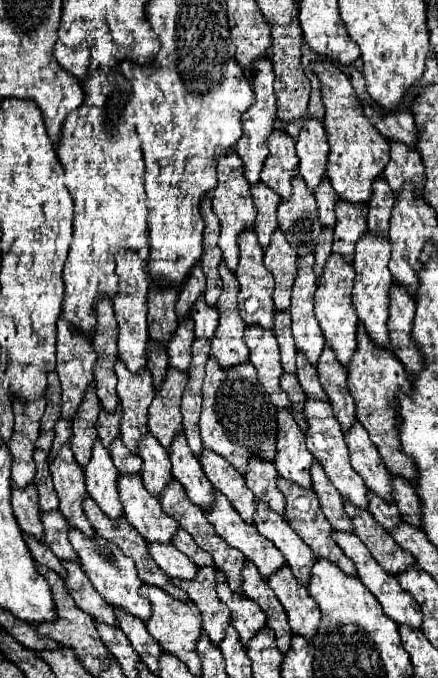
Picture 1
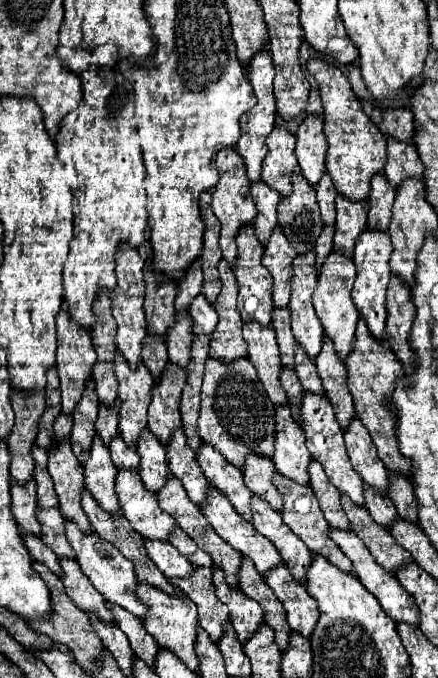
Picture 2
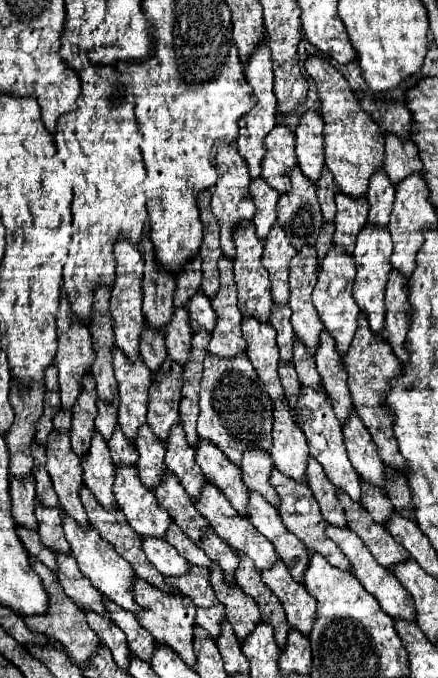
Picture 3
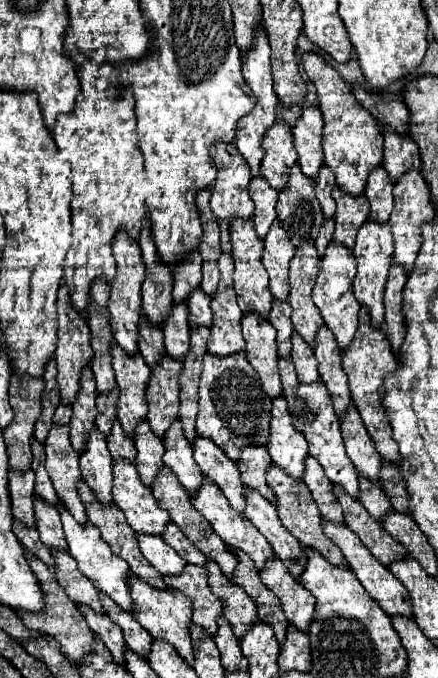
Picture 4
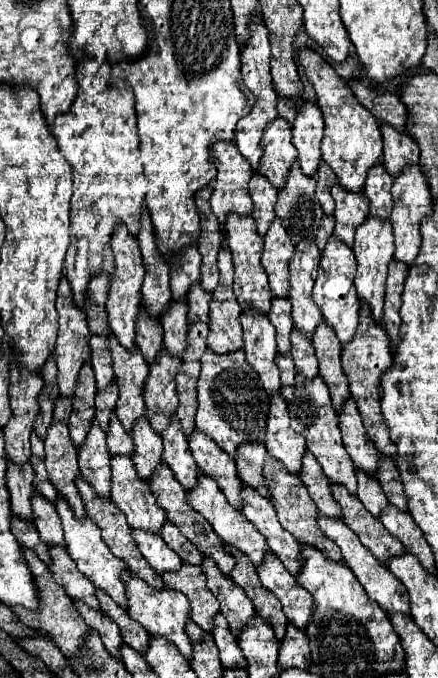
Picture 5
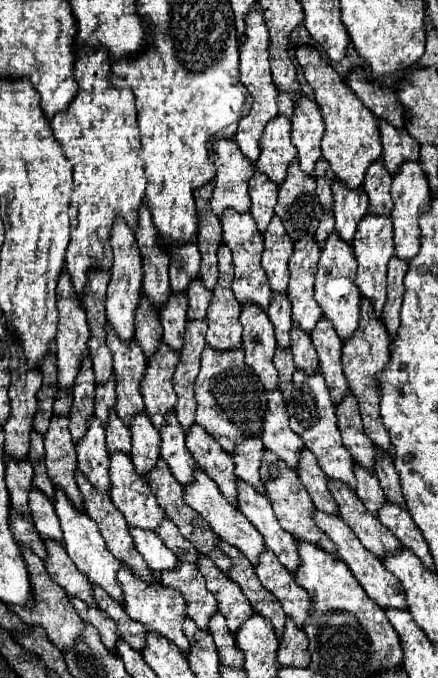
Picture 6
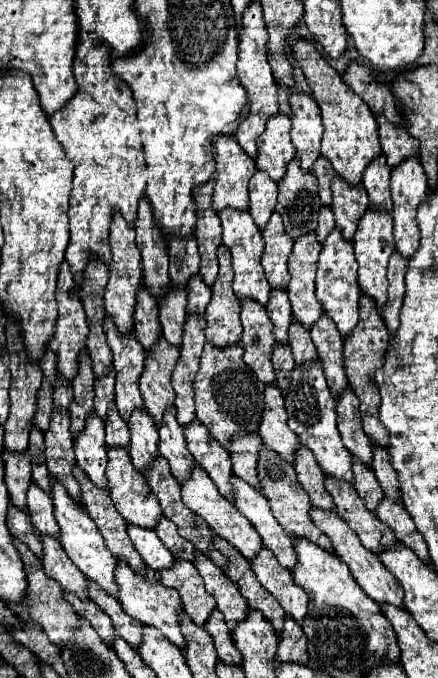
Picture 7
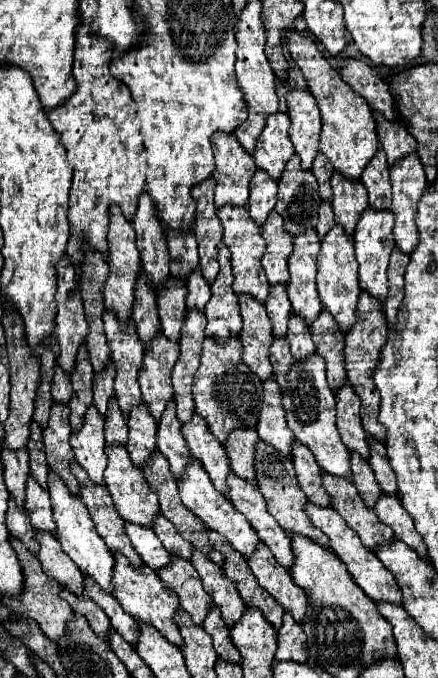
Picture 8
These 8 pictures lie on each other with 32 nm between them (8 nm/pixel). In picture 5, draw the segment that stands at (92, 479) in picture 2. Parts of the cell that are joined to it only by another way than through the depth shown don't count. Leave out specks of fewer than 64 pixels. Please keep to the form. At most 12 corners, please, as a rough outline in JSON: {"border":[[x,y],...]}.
{"border":[[94,420],[78,450],[80,474],[100,498],[112,486],[106,432]]}

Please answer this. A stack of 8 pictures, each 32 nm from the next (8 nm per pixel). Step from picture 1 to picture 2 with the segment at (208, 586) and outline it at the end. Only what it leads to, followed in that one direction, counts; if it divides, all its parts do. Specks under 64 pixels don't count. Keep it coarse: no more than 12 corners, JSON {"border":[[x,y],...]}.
{"border":[[212,568],[170,582],[198,606],[200,626],[218,642],[230,616],[216,598]]}

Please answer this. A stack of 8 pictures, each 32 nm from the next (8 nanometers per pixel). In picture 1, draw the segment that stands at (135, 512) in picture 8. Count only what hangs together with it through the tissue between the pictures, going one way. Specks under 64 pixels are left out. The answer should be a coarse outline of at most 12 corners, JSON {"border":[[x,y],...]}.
{"border":[[138,474],[120,476],[126,520],[148,542],[172,542],[180,524]]}

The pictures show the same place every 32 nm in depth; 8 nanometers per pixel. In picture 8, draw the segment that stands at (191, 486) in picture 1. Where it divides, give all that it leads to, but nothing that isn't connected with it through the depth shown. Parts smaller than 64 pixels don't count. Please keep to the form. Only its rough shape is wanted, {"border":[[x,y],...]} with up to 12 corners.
{"border":[[174,402],[158,422],[158,450],[182,478],[192,462]]}

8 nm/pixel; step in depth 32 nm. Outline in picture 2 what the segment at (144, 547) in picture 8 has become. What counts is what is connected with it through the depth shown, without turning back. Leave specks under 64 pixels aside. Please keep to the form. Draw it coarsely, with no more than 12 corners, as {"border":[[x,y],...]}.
{"border":[[146,540],[150,560],[168,578],[190,578],[194,566],[170,542]]}

